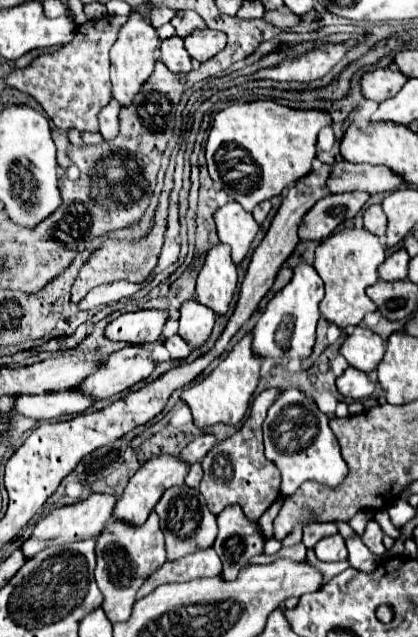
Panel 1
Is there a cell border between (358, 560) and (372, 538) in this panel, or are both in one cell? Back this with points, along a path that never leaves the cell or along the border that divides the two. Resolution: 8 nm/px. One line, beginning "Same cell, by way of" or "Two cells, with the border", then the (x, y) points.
Two cells, with the border (361, 537), (362, 541), (364, 542), (364, 545), (366, 545), (366, 547), (368, 547), (370, 551), (373, 551), (376, 555), (382, 557)

